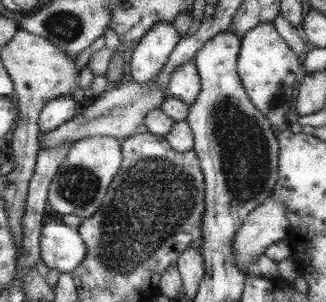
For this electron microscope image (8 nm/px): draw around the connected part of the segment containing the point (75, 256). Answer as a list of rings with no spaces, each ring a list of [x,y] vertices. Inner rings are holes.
[[[58,217],[46,218],[40,238],[42,261],[60,273],[71,273],[88,254],[80,228],[68,226]]]

